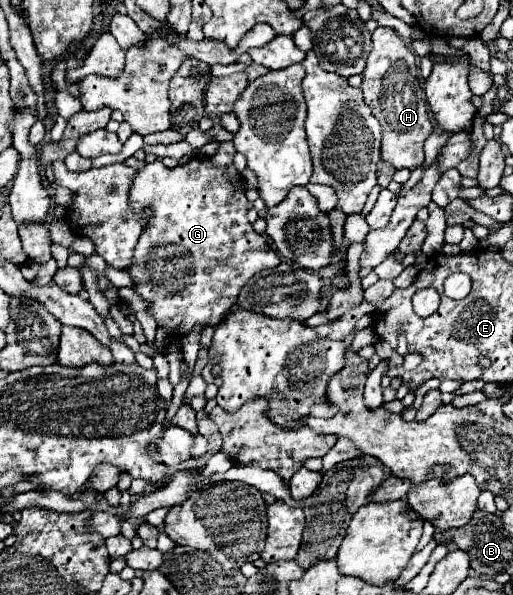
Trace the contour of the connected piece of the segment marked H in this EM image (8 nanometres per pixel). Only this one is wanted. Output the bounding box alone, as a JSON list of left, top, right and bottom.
[363,27,433,169]

